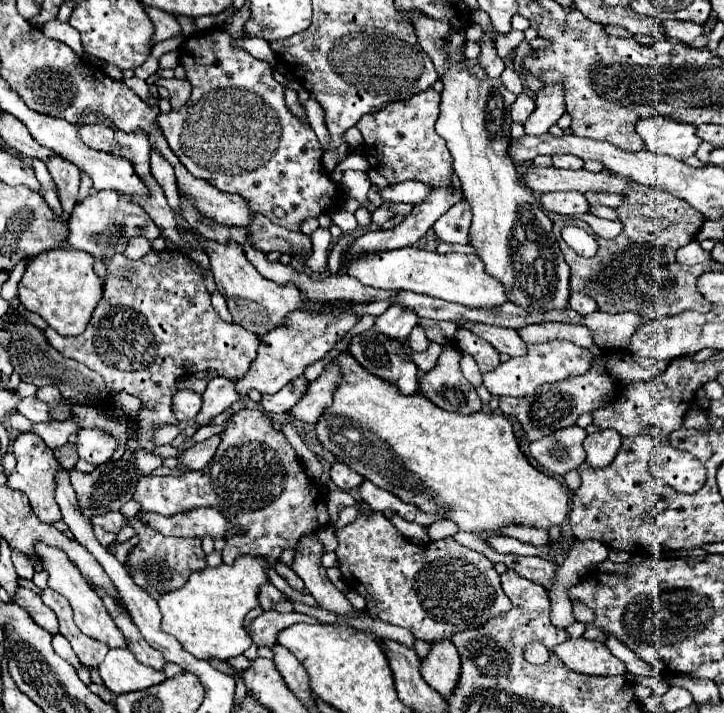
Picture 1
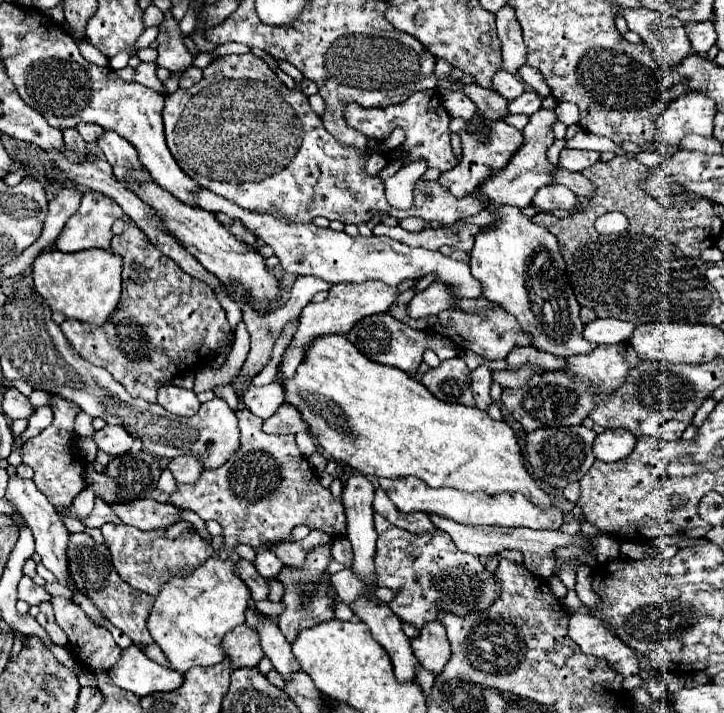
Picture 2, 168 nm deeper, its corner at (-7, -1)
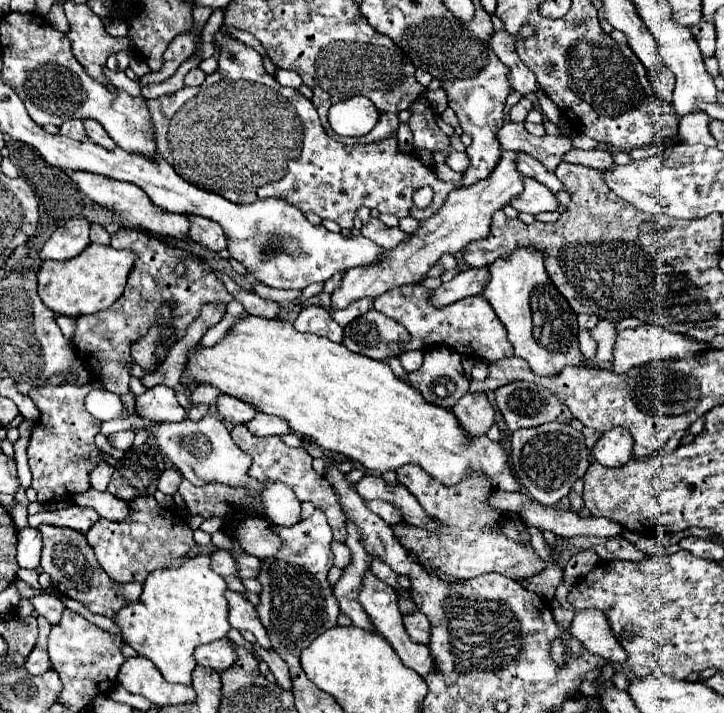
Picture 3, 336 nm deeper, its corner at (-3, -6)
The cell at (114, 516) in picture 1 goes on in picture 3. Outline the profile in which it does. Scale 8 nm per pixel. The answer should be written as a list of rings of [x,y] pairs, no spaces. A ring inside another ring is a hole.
[[[69,506],[63,510],[53,510],[53,512],[39,512],[29,516],[29,526],[37,528],[39,524],[47,522],[53,526],[67,526],[73,528],[81,534],[87,534],[87,530],[99,520],[99,514],[91,508],[83,508],[83,506]]]

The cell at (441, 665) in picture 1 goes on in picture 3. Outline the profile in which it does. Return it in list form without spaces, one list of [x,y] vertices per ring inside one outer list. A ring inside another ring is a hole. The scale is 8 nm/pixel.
[[[417,610],[413,614],[405,614],[403,616],[403,624],[405,630],[409,632],[409,636],[419,642],[419,644],[429,644],[429,636],[431,636],[431,624],[429,620]]]

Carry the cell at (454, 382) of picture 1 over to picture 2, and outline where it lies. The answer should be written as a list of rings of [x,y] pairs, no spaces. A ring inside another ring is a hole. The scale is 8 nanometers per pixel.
[[[453,357],[443,361],[439,367],[429,369],[423,375],[423,385],[445,403],[459,405],[475,405],[471,385],[469,385],[469,367],[461,357]]]

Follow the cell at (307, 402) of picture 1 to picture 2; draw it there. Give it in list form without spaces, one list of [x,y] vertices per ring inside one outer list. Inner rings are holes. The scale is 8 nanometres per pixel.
[[[285,403],[283,407],[279,407],[279,411],[273,417],[269,417],[263,423],[263,431],[275,433],[275,435],[287,435],[287,433],[309,431],[309,429],[307,429],[307,421],[303,421],[303,417],[299,417],[299,409]]]

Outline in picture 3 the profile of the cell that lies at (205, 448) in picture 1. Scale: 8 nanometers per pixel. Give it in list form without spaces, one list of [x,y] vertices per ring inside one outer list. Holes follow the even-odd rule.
[[[165,470],[161,474],[161,480],[157,484],[157,490],[161,490],[163,494],[175,494],[181,482],[181,474],[177,470]]]

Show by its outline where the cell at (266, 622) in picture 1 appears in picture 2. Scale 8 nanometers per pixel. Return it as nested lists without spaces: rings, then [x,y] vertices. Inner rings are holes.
[[[245,623],[225,637],[225,649],[235,669],[255,667],[265,657],[259,645],[259,633],[255,633],[255,629]]]

